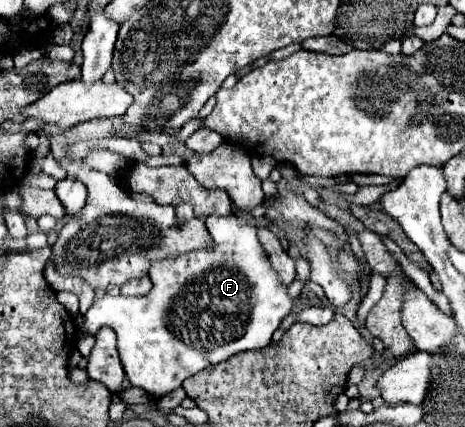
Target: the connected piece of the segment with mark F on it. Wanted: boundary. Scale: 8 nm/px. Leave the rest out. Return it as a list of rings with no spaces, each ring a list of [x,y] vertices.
[[[210,215],[206,219],[206,227],[214,239],[214,247],[152,263],[150,279],[154,287],[148,295],[124,297],[106,293],[96,299],[84,315],[82,327],[90,335],[96,335],[98,329],[106,325],[116,331],[120,343],[120,359],[130,383],[156,399],[178,389],[190,375],[196,375],[198,371],[216,365],[234,353],[266,347],[272,339],[272,333],[280,327],[280,321],[292,311],[294,305],[294,299],[288,295],[288,287],[282,285],[270,265],[266,251],[256,237],[254,225],[236,215]]]

